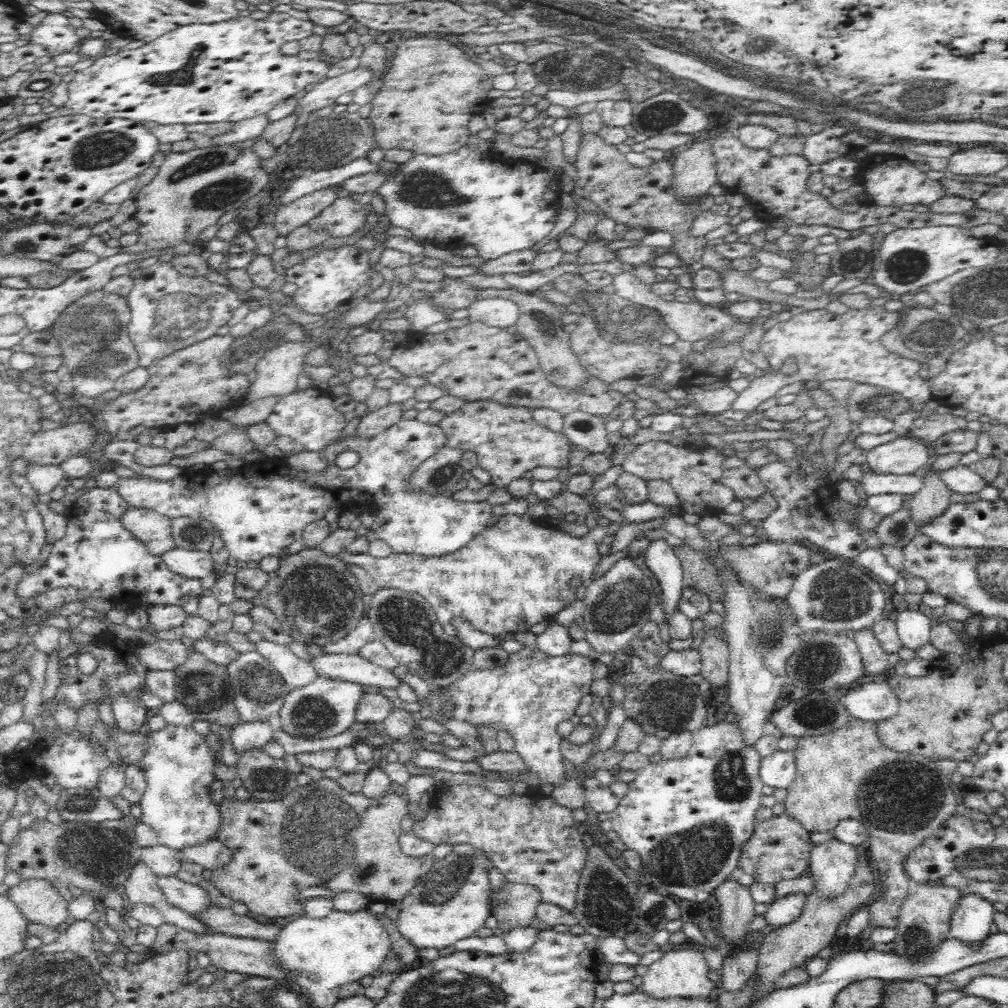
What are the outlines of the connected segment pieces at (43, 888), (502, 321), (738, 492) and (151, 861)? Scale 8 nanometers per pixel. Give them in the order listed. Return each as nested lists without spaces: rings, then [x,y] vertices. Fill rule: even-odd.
[[[26,879],[8,889],[8,897],[26,920],[55,929],[68,917],[68,904],[46,879]]]
[[[484,298],[468,308],[470,322],[482,323],[500,329],[515,325],[519,318],[519,307],[510,299]]]
[[[734,453],[728,454],[728,458],[724,459],[721,482],[734,491],[735,498],[746,503],[768,491],[768,487],[760,480],[757,469],[750,468],[745,461],[736,458]]]
[[[160,843],[153,847],[142,848],[140,861],[144,862],[157,877],[174,876],[184,864],[178,851]]]

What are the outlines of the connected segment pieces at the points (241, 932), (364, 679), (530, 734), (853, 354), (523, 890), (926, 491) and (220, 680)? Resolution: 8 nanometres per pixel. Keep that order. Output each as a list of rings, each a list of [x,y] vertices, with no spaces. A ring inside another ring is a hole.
[[[210,905],[195,917],[207,928],[216,933],[224,933],[237,937],[254,937],[258,940],[272,941],[277,937],[280,930],[275,924],[261,924],[253,917],[236,915],[231,908]]]
[[[312,654],[309,665],[318,677],[332,680],[356,681],[356,683],[378,688],[397,690],[403,682],[390,669],[380,667],[356,654]]]
[[[523,646],[521,650],[509,654],[508,662],[504,667],[491,669],[474,669],[460,675],[456,680],[446,685],[438,686],[443,700],[450,704],[452,717],[460,722],[467,722],[476,726],[490,726],[494,732],[508,732],[516,744],[516,753],[524,761],[526,767],[541,779],[541,785],[552,785],[558,788],[568,782],[567,772],[561,754],[563,737],[558,733],[560,722],[574,716],[576,706],[586,694],[591,694],[591,684],[595,680],[592,675],[592,659],[576,653],[564,656],[546,655],[538,648],[530,649]]]
[[[888,306],[850,309],[840,316],[830,314],[826,309],[810,310],[792,316],[788,322],[779,322],[766,331],[759,344],[760,352],[764,354],[767,366],[770,366],[769,372],[752,380],[750,386],[738,394],[730,409],[752,414],[762,402],[775,397],[785,386],[802,381],[818,381],[822,384],[826,380],[850,380],[868,384],[886,389],[895,398],[902,396],[914,405],[926,405],[932,401],[932,394],[927,380],[918,374],[922,364],[890,352],[880,343],[884,334],[899,327],[902,322],[900,312],[888,312],[884,308]],[[782,364],[797,365],[798,372],[784,377],[779,372]]]
[[[508,881],[504,886],[492,887],[489,892],[491,915],[504,932],[514,927],[526,927],[535,921],[540,891],[528,884]]]
[[[929,470],[924,476],[922,488],[908,501],[912,520],[918,527],[930,524],[938,518],[950,504],[953,492],[937,476],[936,470]]]
[[[194,651],[175,671],[178,688],[176,700],[181,702],[196,719],[218,724],[229,730],[241,724],[241,717],[234,706],[234,691],[225,665],[217,665],[203,654]]]

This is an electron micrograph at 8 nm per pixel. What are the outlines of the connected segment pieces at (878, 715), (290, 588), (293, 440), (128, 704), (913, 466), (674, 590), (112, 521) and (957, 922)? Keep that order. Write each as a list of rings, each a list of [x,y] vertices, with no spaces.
[[[887,682],[864,683],[843,692],[843,705],[853,718],[863,722],[882,723],[898,712],[898,697]]]
[[[314,547],[305,548],[296,554],[280,558],[278,568],[269,574],[267,585],[253,598],[251,603],[270,609],[284,627],[284,631],[293,637],[293,640],[309,647],[313,644],[321,647],[344,638],[353,628],[356,628],[356,624],[360,622],[364,614],[363,595],[349,564],[345,563],[340,556],[328,555],[319,547]]]
[[[313,388],[295,391],[280,398],[265,422],[274,431],[275,445],[292,456],[300,452],[318,453],[324,446],[337,441],[348,423],[344,413],[334,407],[332,398],[322,396]]]
[[[118,696],[111,704],[118,727],[128,733],[140,733],[145,730],[148,709],[141,701],[131,696]]]
[[[908,435],[880,444],[866,452],[871,471],[876,474],[914,474],[928,462],[928,451],[920,440]]]
[[[662,538],[652,540],[652,543],[643,552],[645,563],[654,577],[658,579],[662,599],[662,608],[665,622],[678,609],[679,598],[683,591],[683,566],[676,557],[674,548]]]
[[[114,486],[94,487],[83,494],[69,510],[64,512],[67,516],[65,536],[52,544],[44,566],[33,573],[26,573],[17,582],[15,595],[28,600],[60,586],[74,586],[77,590],[87,588],[92,598],[106,598],[114,605],[126,608],[138,606],[141,602],[148,602],[148,606],[180,605],[182,607],[191,598],[197,597],[199,600],[205,592],[201,587],[201,579],[186,578],[170,571],[161,556],[154,556],[148,552],[145,544],[124,528],[121,518],[128,507],[128,503],[122,499]]]
[[[978,894],[961,896],[950,918],[949,937],[969,948],[980,946],[988,938],[990,924],[994,922],[992,905]]]

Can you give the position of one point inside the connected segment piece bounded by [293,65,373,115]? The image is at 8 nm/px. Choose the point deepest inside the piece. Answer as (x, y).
(324, 94)

